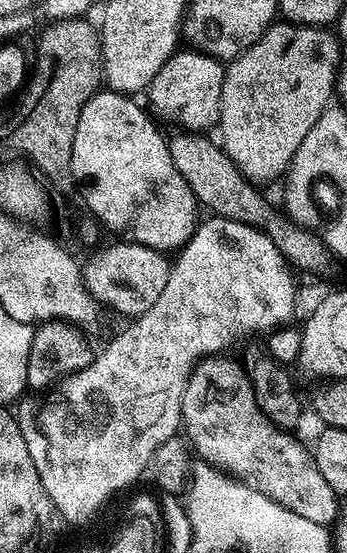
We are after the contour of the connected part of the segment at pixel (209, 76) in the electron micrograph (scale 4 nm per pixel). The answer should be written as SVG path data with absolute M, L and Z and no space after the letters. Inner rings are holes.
M198 49L176 50L175 54L161 65L157 77L151 79L149 96L155 106L156 116L164 115L175 123L180 123L187 133L207 133L218 124L221 113L221 85L224 64ZM159 114L159 115L158 115Z

